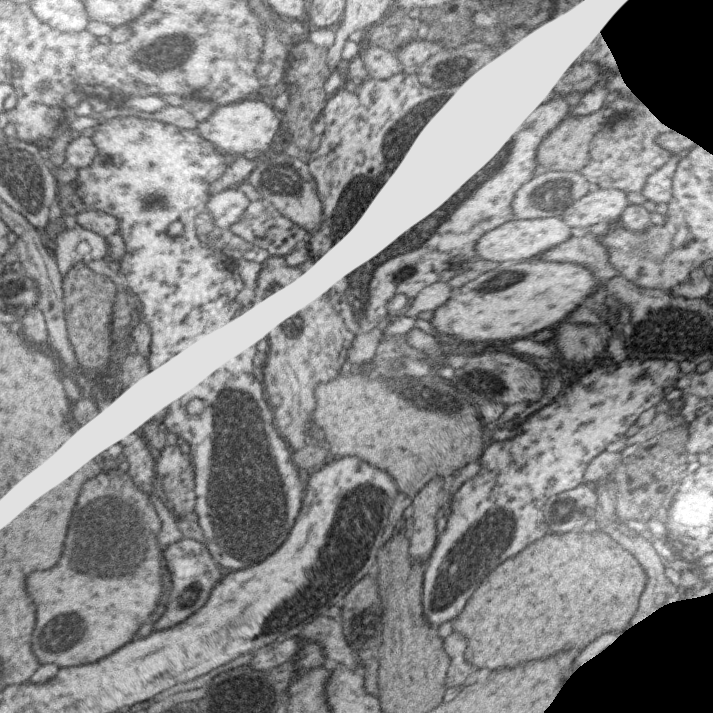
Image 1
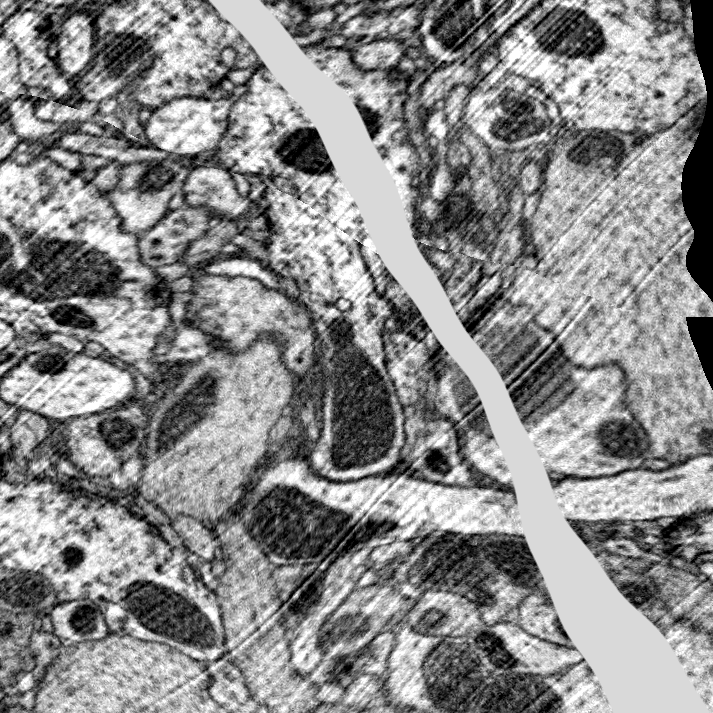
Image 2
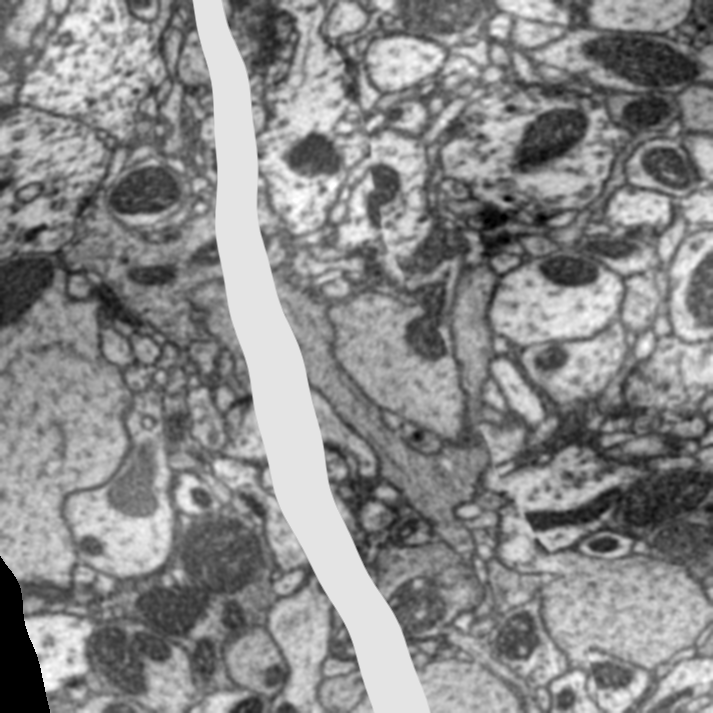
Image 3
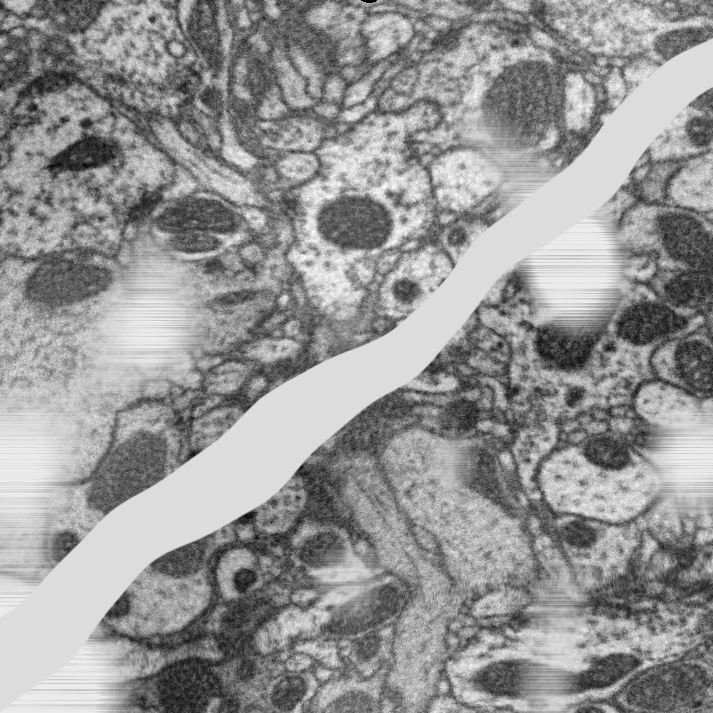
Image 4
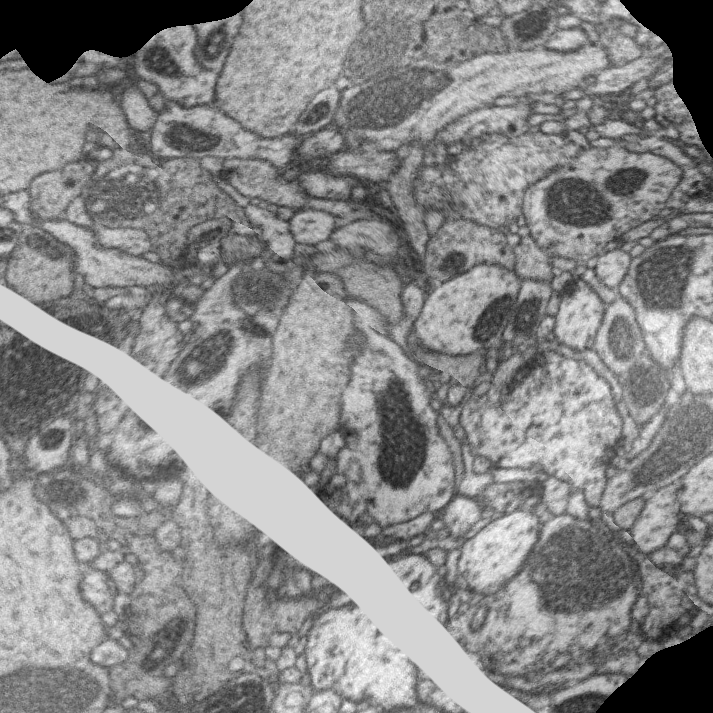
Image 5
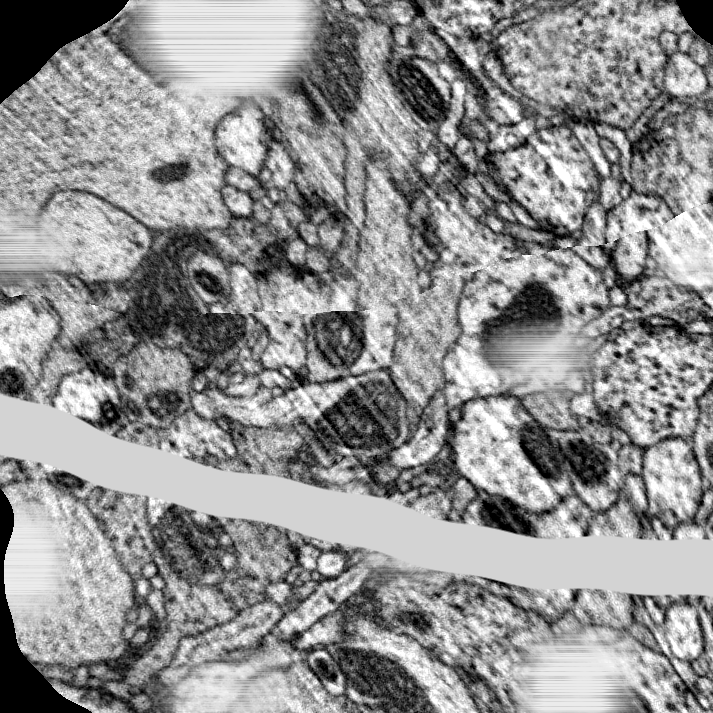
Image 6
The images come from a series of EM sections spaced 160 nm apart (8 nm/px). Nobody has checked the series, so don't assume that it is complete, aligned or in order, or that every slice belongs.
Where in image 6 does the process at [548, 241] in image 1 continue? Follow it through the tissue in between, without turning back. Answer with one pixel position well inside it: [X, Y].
[673, 480]

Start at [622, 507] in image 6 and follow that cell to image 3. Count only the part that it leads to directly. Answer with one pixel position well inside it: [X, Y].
[642, 300]

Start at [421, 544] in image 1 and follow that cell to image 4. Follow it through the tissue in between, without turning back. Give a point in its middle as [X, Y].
[497, 602]

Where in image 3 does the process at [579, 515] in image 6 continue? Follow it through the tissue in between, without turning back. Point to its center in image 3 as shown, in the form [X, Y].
[570, 373]

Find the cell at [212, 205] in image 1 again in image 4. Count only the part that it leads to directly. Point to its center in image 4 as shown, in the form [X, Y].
[421, 283]

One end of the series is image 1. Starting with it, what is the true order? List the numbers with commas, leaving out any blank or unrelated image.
1, 2, 4, 3, 5, 6

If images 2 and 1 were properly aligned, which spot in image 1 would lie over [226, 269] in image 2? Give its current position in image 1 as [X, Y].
[273, 279]

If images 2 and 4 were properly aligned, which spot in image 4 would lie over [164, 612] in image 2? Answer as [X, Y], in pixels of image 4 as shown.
[504, 680]

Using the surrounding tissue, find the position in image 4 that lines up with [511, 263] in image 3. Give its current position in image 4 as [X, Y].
[545, 439]

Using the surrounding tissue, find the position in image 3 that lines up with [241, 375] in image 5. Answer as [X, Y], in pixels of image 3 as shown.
[330, 389]

